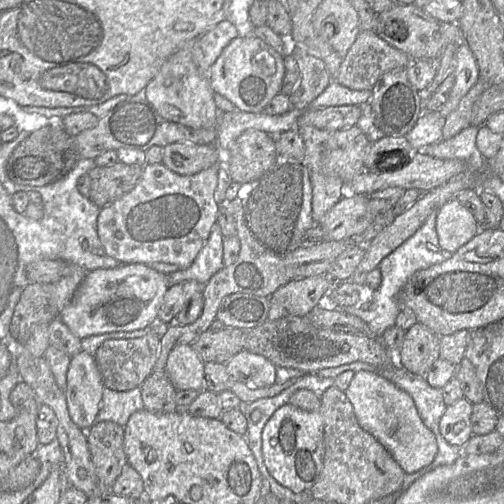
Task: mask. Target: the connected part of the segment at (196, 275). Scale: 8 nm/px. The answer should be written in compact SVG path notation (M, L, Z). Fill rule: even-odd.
M216 222L212 226L206 243L188 268L179 270L176 265L165 262L145 265L167 275L170 286L187 280L206 284L213 275L224 267L223 235L219 225Z

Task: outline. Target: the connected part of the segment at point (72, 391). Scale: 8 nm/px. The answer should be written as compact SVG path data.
M83 350L71 358L65 389L73 422L87 432L101 408L104 384L95 358Z

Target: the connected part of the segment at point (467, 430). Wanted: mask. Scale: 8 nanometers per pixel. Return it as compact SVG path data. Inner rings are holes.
M466 398L447 406L440 419L439 428L448 444L463 448L473 435L470 420L472 406Z

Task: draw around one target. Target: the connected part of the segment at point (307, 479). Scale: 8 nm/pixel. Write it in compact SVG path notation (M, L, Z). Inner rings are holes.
M289 403L277 409L262 431L262 455L270 475L293 493L302 493L317 482L324 458L323 418L320 411L304 411Z

